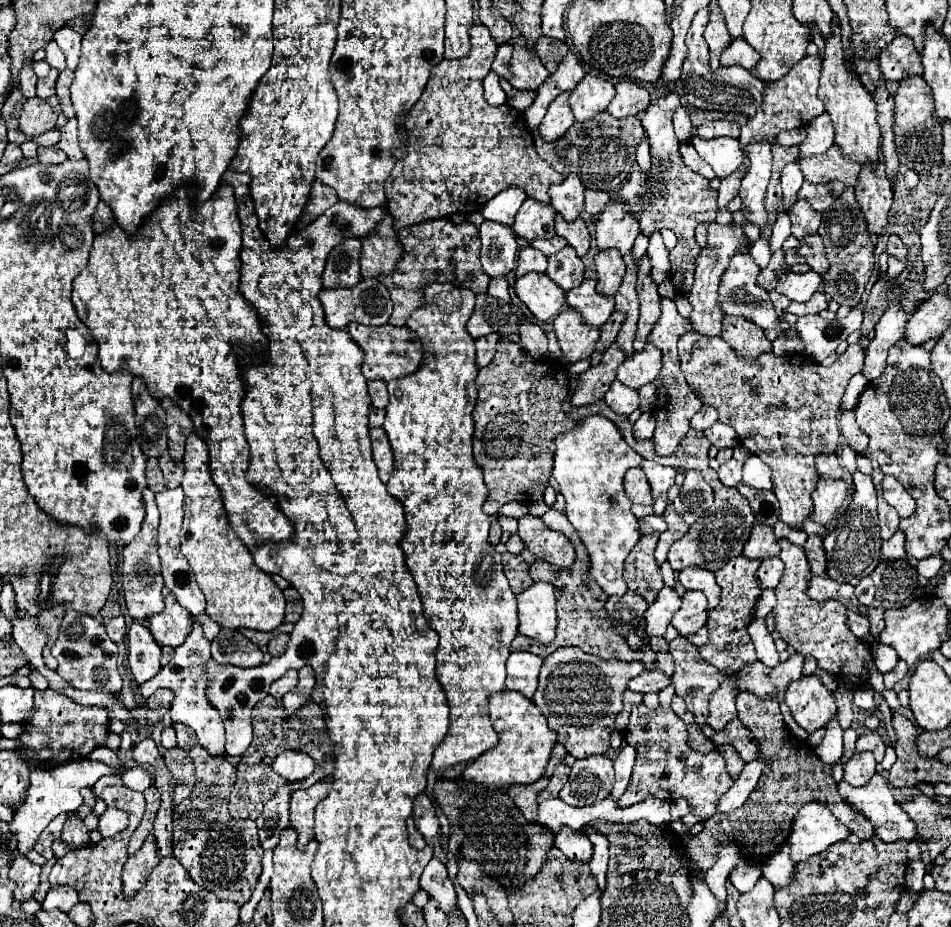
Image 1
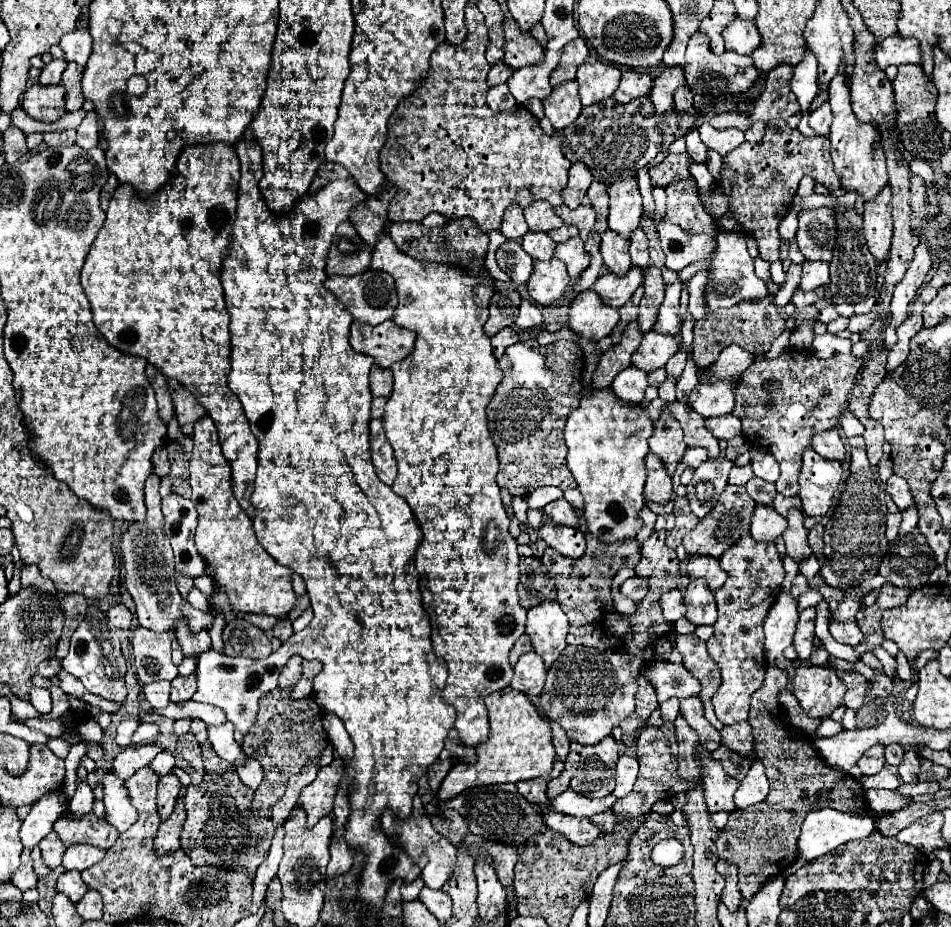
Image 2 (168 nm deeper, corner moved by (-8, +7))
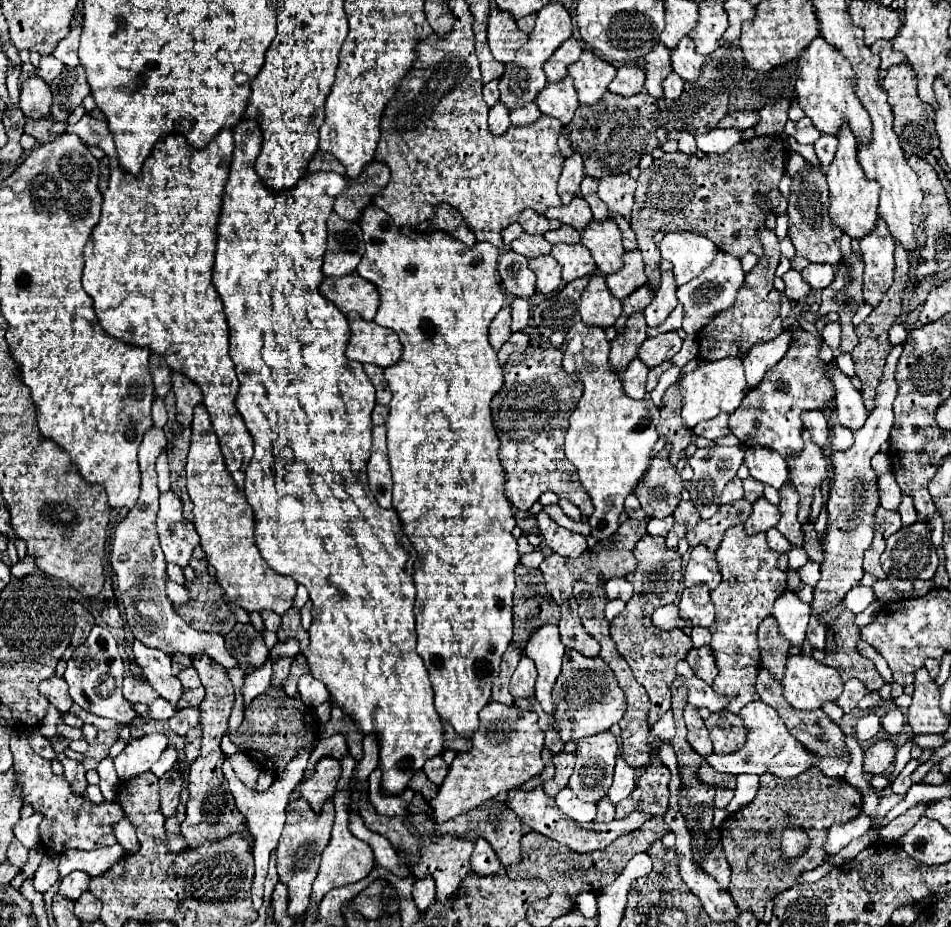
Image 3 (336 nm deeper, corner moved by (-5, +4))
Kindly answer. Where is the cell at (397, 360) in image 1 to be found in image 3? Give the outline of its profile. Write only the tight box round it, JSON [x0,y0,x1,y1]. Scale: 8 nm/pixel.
[346,313,402,367]

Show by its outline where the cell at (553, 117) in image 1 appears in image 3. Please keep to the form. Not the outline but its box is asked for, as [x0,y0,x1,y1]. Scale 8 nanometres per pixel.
[534,77,578,125]

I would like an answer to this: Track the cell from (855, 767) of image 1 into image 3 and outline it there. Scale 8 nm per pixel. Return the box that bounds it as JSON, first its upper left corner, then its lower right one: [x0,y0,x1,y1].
[864,741,896,775]

